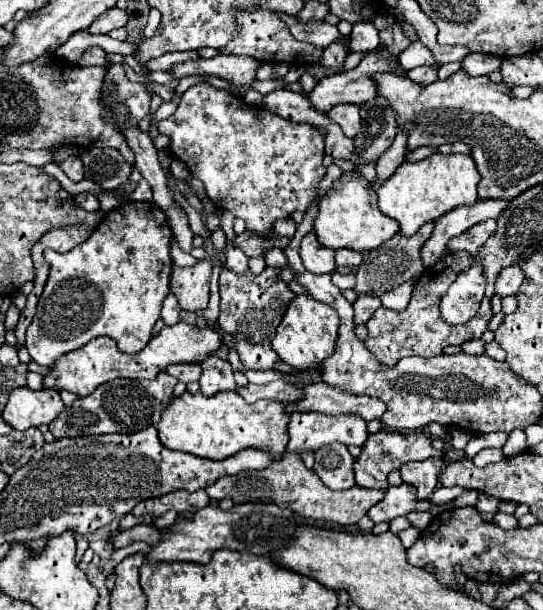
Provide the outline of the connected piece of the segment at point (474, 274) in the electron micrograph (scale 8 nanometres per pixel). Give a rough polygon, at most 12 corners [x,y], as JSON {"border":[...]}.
{"border":[[480,265],[460,273],[440,303],[450,325],[470,321],[484,297]]}

